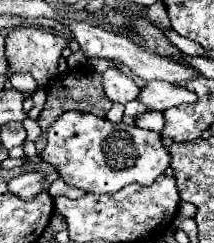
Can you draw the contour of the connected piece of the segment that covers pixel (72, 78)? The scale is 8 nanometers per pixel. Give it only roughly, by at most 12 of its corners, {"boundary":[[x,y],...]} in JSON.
{"boundary":[[94,70],[58,74],[46,86],[36,152],[48,126],[66,110],[104,118],[112,100]]}

